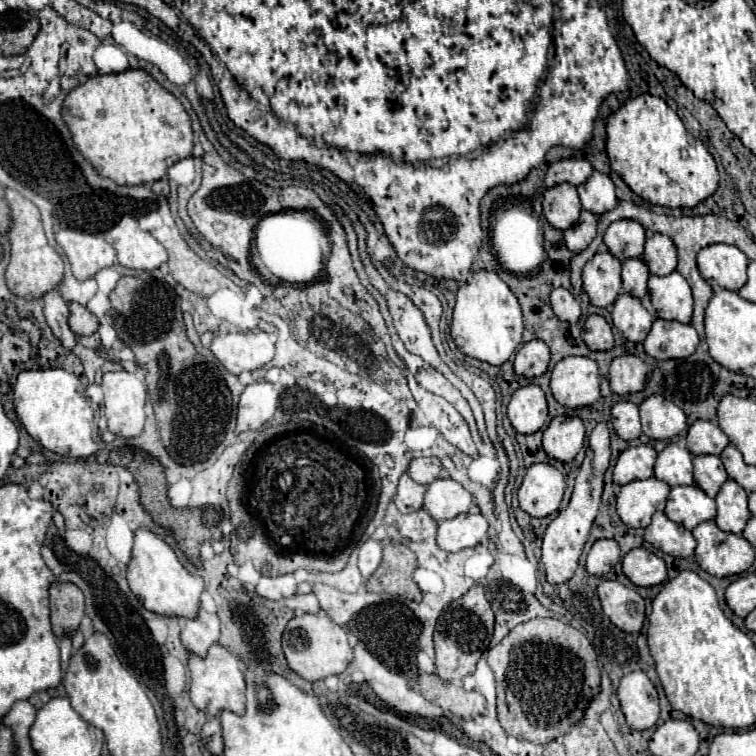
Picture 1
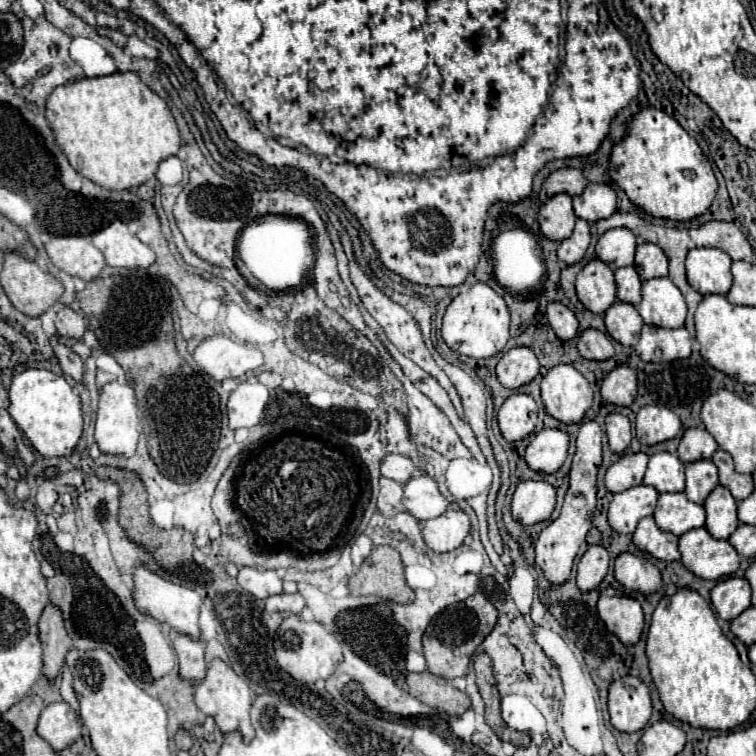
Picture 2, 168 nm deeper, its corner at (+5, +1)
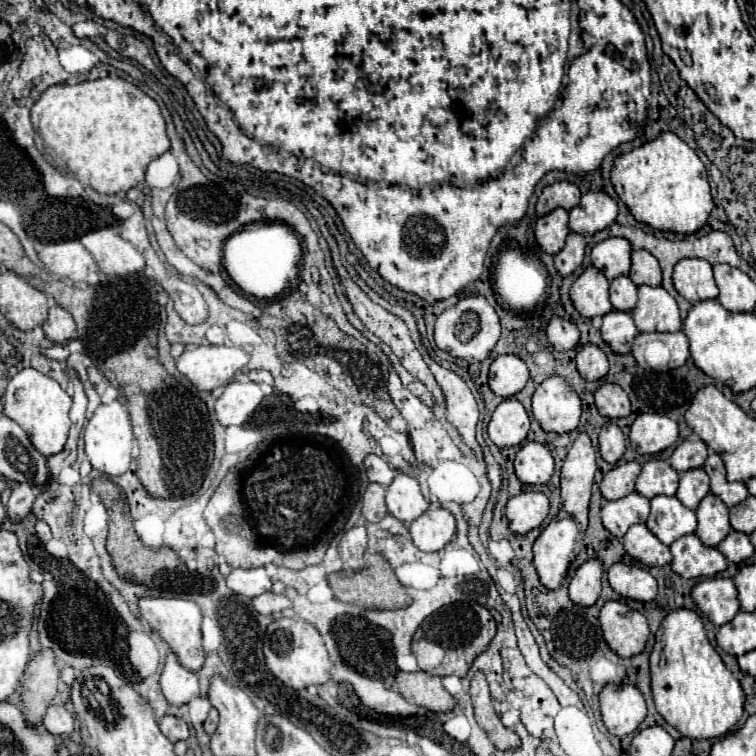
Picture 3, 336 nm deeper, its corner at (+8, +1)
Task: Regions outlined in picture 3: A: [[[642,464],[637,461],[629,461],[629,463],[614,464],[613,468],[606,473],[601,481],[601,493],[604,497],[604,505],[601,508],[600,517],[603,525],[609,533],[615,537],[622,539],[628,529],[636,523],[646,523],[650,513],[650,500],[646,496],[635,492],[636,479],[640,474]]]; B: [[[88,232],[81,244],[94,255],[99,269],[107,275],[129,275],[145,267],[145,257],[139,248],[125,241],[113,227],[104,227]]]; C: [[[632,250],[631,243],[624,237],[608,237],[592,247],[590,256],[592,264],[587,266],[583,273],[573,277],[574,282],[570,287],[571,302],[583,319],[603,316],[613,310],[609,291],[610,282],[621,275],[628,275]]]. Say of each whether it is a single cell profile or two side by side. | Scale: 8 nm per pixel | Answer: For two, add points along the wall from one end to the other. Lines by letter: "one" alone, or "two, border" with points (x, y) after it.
A: two, border (634, 492), (624, 494), (620, 498), (607, 499), (605, 501)
B: one
C: two, border (591, 265), (596, 266), (610, 281)

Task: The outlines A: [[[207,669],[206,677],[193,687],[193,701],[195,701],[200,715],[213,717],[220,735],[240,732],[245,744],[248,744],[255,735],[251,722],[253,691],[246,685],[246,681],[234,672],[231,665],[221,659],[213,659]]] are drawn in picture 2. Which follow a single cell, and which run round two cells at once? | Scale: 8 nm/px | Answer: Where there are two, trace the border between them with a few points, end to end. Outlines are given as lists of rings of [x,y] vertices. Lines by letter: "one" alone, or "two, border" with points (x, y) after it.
A: one

